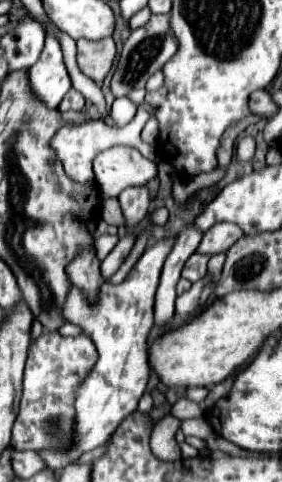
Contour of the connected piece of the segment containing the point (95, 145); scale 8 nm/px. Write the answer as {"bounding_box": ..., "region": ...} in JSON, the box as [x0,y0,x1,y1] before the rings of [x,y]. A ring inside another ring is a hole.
{"bounding_box":[49,107,157,185],"region":[[[139,107],[135,117],[131,119],[129,125],[125,127],[109,127],[105,125],[103,121],[99,119],[91,119],[80,125],[63,125],[61,129],[57,129],[57,133],[51,137],[49,141],[49,147],[55,151],[55,157],[57,161],[61,161],[63,169],[65,169],[65,175],[69,175],[73,181],[81,183],[81,185],[91,185],[93,183],[93,169],[91,169],[91,161],[97,153],[101,153],[101,149],[109,149],[113,145],[129,145],[129,147],[135,147],[139,149],[139,153],[151,161],[157,161],[157,153],[155,153],[155,147],[153,145],[147,145],[141,141],[139,133],[143,129],[143,125],[147,123],[149,119],[149,113]]]}

